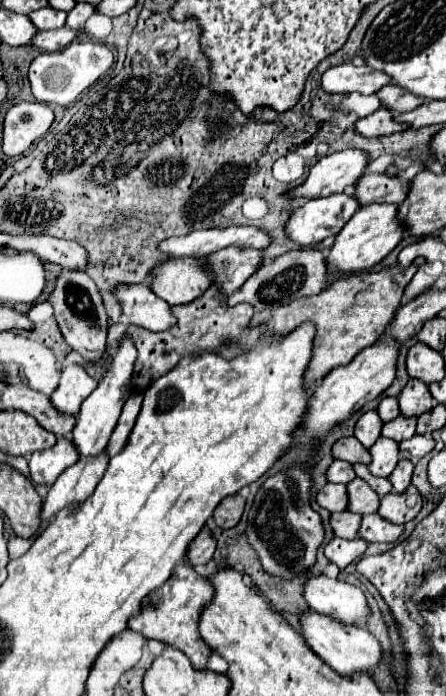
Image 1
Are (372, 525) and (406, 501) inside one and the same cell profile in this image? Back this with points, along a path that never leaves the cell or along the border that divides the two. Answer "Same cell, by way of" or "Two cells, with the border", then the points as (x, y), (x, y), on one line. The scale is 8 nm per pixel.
Two cells, with the border (377, 512), (379, 513), (379, 516), (382, 516), (385, 520), (388, 520), (388, 523), (404, 525)

